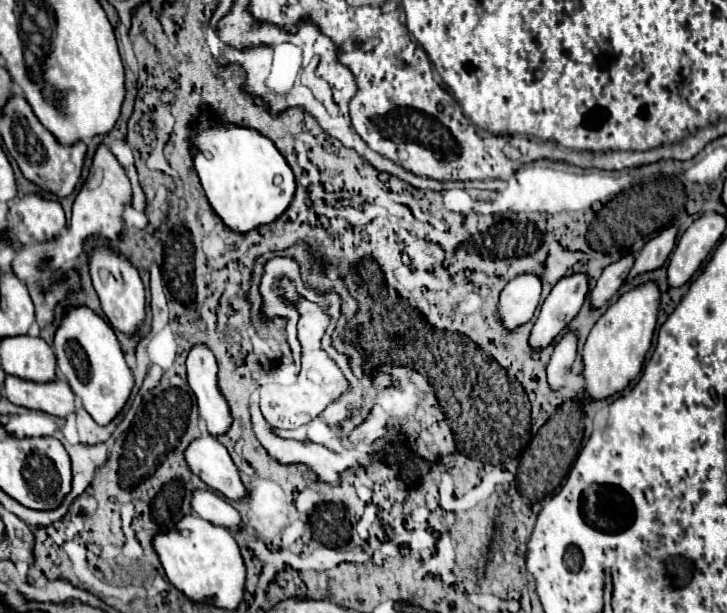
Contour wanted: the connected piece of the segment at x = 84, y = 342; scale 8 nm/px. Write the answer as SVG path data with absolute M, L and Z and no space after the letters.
M87 305L67 307L55 331L53 349L59 371L71 385L73 393L81 399L85 411L99 425L107 425L123 409L133 387L133 375L125 363L115 331Z

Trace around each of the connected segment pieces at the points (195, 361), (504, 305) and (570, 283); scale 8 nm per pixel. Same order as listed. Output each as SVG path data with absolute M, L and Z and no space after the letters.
M197 343L187 355L185 369L187 383L197 397L199 415L205 421L205 429L211 435L221 435L231 425L231 415L229 405L217 387L215 355L205 343Z
M535 273L517 275L507 283L507 287L501 291L497 313L507 329L515 329L533 317L541 299L541 289L543 279Z
M573 273L557 281L541 305L539 317L531 331L531 347L547 347L579 313L589 293L589 275Z

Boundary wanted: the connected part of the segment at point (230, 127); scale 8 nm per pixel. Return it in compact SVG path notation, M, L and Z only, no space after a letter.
M203 107L191 121L191 141L195 145L195 171L205 195L227 227L247 233L275 221L289 207L295 193L295 177L269 137L257 129L219 121L209 107Z

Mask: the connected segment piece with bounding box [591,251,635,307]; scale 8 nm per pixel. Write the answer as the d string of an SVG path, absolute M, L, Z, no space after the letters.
M629 251L619 261L605 267L605 271L599 277L595 289L591 291L593 307L601 307L603 303L607 303L617 293L617 289L625 283L627 275L629 275L629 271L633 267L633 261L635 261L635 253Z

